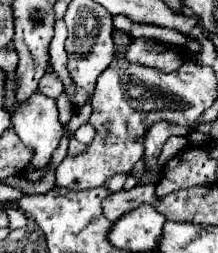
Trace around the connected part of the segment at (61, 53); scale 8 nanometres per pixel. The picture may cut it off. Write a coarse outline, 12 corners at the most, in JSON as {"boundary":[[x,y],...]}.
{"boundary":[[56,21],[50,43],[50,65],[66,95],[76,87],[66,67],[66,25]]}

